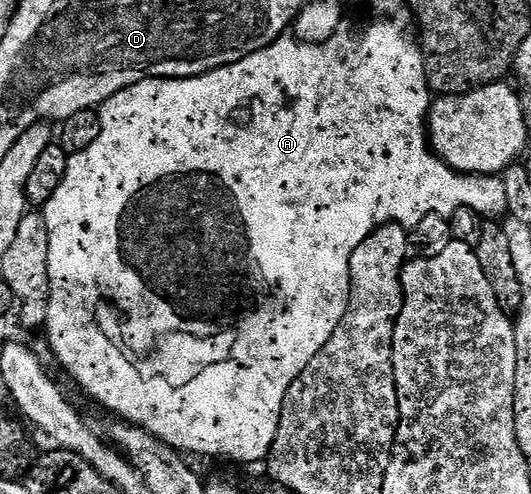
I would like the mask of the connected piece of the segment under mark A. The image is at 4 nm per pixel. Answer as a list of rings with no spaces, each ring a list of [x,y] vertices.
[[[375,20],[367,24],[363,32],[345,32],[338,30],[331,38],[320,44],[306,44],[298,40],[294,35],[284,34],[278,40],[273,41],[269,47],[259,52],[249,54],[229,66],[221,66],[212,72],[206,72],[200,76],[186,76],[180,80],[142,80],[117,94],[113,94],[98,109],[99,121],[101,122],[101,134],[97,134],[97,142],[85,150],[74,153],[67,161],[65,178],[61,178],[61,186],[57,186],[57,194],[49,198],[47,204],[42,205],[41,211],[45,218],[45,226],[49,232],[49,286],[51,293],[47,299],[47,323],[45,333],[47,340],[51,343],[51,352],[59,359],[59,364],[100,404],[111,412],[116,412],[120,421],[128,424],[138,424],[149,434],[153,434],[161,442],[165,442],[171,448],[178,450],[180,454],[192,452],[195,456],[224,456],[227,460],[236,460],[239,464],[255,464],[266,461],[267,455],[271,453],[273,438],[277,438],[277,426],[281,422],[281,406],[285,402],[285,394],[289,386],[313,362],[313,358],[323,349],[325,342],[333,338],[333,330],[345,318],[347,303],[351,297],[351,271],[349,262],[353,258],[353,250],[369,238],[376,228],[383,224],[399,224],[410,230],[421,218],[429,214],[450,217],[454,211],[461,207],[469,207],[476,212],[480,218],[499,218],[507,212],[505,196],[505,180],[502,175],[493,176],[469,176],[466,172],[455,172],[443,160],[439,159],[429,147],[427,134],[427,114],[431,111],[433,93],[427,87],[425,78],[425,66],[423,65],[423,54],[418,43],[415,44],[394,24],[391,20]]]

